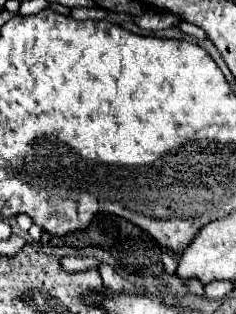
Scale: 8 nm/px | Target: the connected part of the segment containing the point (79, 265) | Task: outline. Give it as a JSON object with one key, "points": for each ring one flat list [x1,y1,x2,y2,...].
{"points":[[62,257,60,260,61,267,69,272,75,273,95,268,99,268,100,262,94,257]]}

